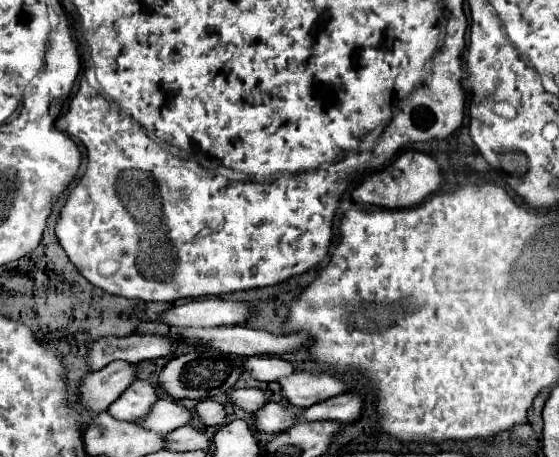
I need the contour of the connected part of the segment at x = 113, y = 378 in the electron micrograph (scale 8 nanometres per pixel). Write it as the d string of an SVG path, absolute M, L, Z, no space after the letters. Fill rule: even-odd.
M114 361L102 371L88 373L78 387L78 405L92 413L106 411L110 403L116 401L120 393L134 381L134 373L134 365L124 361Z

